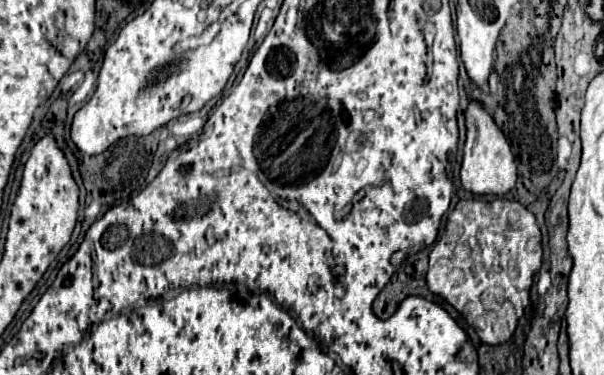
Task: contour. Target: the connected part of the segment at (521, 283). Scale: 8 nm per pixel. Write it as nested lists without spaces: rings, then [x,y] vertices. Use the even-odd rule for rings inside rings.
[[[479,199],[459,201],[449,213],[445,233],[431,249],[427,287],[433,295],[451,303],[483,343],[497,345],[511,339],[517,321],[523,317],[529,305],[529,289],[541,263],[541,231],[527,207],[505,199],[491,203]]]

